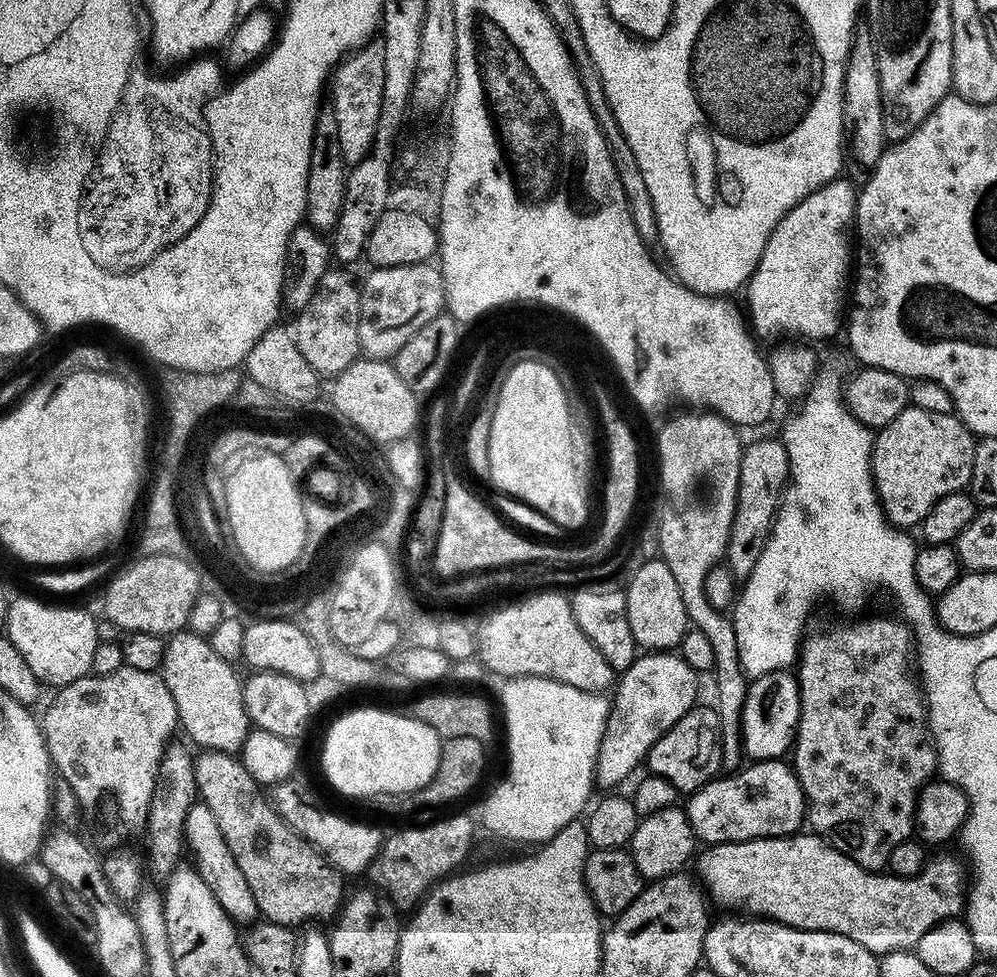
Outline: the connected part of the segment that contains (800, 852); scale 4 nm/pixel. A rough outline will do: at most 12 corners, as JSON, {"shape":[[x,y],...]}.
{"shape":[[815,834],[713,844],[724,910],[915,949],[966,908],[966,868],[867,872]]}

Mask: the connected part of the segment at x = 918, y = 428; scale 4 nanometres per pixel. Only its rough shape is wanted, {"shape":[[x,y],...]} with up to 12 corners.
{"shape":[[909,406],[872,441],[884,517],[912,530],[972,483],[977,437]]}

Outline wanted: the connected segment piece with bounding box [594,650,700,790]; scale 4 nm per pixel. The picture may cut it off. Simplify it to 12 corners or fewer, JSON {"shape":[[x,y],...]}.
{"shape":[[668,650],[619,675],[595,762],[612,790],[695,707],[699,673]]}

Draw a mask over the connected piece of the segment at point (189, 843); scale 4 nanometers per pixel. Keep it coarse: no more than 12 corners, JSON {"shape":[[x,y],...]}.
{"shape":[[196,802],[184,840],[194,867],[233,921],[258,909],[218,818]]}

